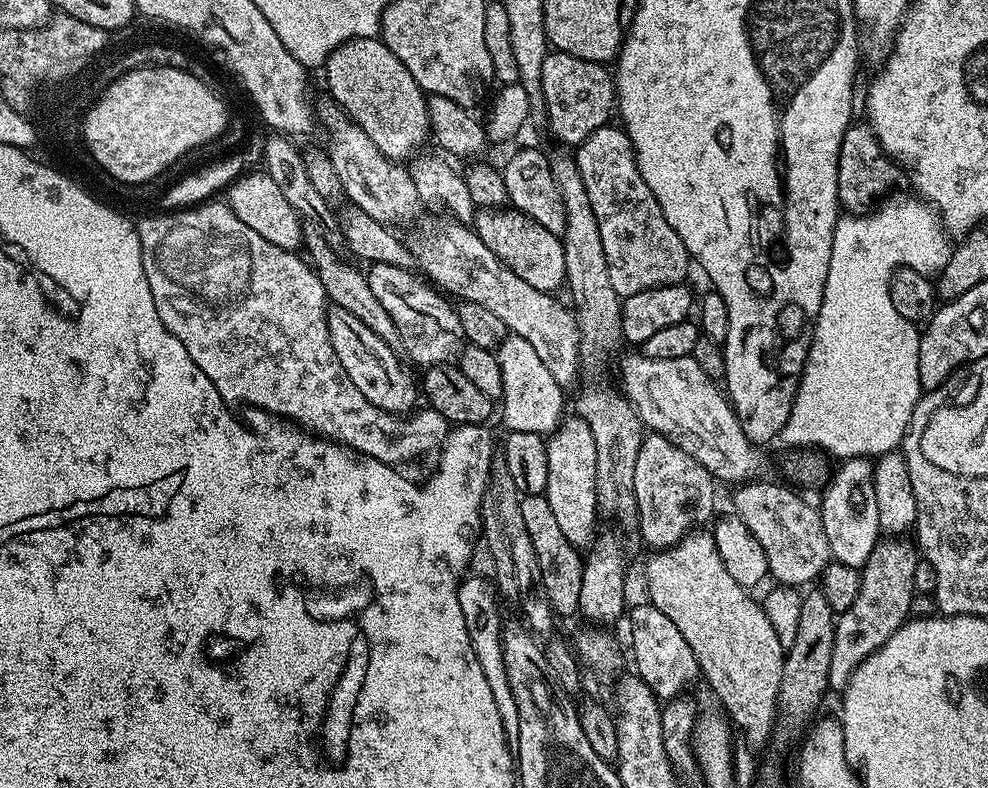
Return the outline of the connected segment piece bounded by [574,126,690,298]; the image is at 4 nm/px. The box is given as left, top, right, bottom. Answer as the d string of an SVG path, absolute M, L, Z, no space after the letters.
M605 126L594 130L594 134L590 134L575 149L576 165L582 174L582 182L586 186L586 194L590 198L590 206L594 210L594 218L598 220L598 234L602 234L602 250L606 250L606 270L610 270L610 286L614 286L614 290L621 298L630 294L638 294L642 290L650 290L651 288L665 288L668 284L679 284L685 279L684 275L688 272L688 264L690 265L690 257L686 246L682 242L682 238L678 238L678 233L672 229L670 222L666 222L666 214L662 214L662 206L658 206L658 198L654 198L654 194L650 190L650 186L646 186L646 178L642 178L642 174L638 170L638 162L636 161L636 151L632 149L632 143L628 137L628 133L623 127Z

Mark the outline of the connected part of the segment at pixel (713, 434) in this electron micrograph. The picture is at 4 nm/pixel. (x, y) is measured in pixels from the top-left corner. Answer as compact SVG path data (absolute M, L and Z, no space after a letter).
M691 355L673 360L628 356L620 364L620 380L624 397L634 406L645 429L686 450L717 481L729 480L732 486L740 486L759 477L756 475L764 468L763 454L746 438L721 385L704 374Z

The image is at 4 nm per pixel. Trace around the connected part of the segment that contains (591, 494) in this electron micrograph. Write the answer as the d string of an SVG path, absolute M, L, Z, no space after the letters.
M578 414L571 415L565 415L555 432L547 437L548 477L544 495L548 497L550 510L554 510L554 519L558 521L562 534L566 534L568 541L578 550L584 550L591 545L594 533L597 531L596 463L598 453L594 447L594 434L590 434L590 426Z

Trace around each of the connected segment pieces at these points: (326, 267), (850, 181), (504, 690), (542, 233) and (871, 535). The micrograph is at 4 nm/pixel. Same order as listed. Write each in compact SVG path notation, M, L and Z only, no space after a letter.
M315 223L304 224L302 244L305 249L308 247L308 252L306 251L307 259L315 270L317 278L322 282L324 293L328 296L329 301L333 305L342 307L343 310L354 314L363 325L368 326L374 334L378 334L378 337L386 342L390 350L394 350L397 354L403 353L402 334L398 334L398 326L394 326L394 318L390 318L390 314L386 314L382 302L378 302L374 290L370 290L367 275L363 271L359 272L354 265L347 264L339 256L341 253L330 246L324 232Z
M864 122L849 124L848 129L844 131L838 154L838 198L841 205L849 213L863 213L877 202L883 201L895 184L903 185L905 180L904 169L884 153L871 127Z
M465 575L461 579L458 588L458 606L462 606L462 618L466 618L466 634L470 634L470 642L474 646L474 654L478 654L482 674L486 674L486 682L490 682L498 714L502 714L504 732L509 741L515 742L518 738L518 709L514 703L514 694L510 694L510 682L506 682L506 662L502 662L501 601L491 579L483 580L480 576L472 575Z
M511 206L477 211L474 217L474 230L482 242L486 242L501 262L518 278L523 278L534 290L542 290L553 294L559 293L559 288L565 287L566 258L564 257L564 242L557 233L546 230L546 226L538 226L534 218L517 212Z
M853 458L843 461L839 466L841 468L837 472L835 469L827 481L828 489L818 503L818 511L822 530L826 530L831 559L859 570L864 567L866 558L870 558L876 543L882 539L878 522L878 498L874 498L872 485L873 461Z

